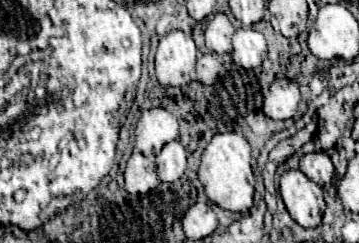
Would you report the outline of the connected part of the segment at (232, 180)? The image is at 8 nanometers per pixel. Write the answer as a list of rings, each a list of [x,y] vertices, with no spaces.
[[[218,133],[212,137],[208,147],[204,149],[202,163],[198,169],[198,179],[204,185],[204,191],[212,203],[216,203],[222,209],[234,211],[234,213],[244,213],[252,207],[252,197],[254,197],[254,187],[248,181],[252,175],[250,167],[250,145],[244,139],[244,135],[238,133]]]

